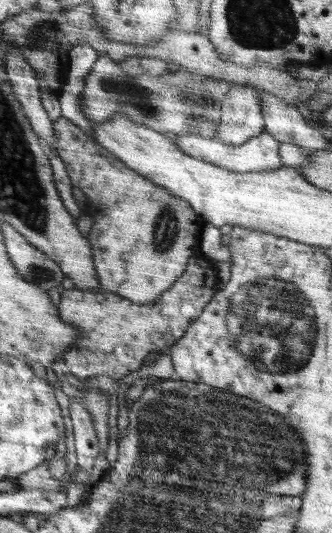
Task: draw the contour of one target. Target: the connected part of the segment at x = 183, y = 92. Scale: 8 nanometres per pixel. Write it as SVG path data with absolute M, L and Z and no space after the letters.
M100 54L92 65L90 73L84 79L79 109L84 118L92 123L101 123L116 114L124 114L126 118L132 119L135 123L150 127L152 130L159 130L162 134L173 132L181 135L187 133L188 125L196 120L193 114L196 100L204 101L211 98L214 104L220 103L226 93L230 92L230 88L236 88L236 86L240 88L240 85L224 80L204 78L199 87L201 94L192 94L188 87L166 85L159 76L126 73L120 69L117 61Z

